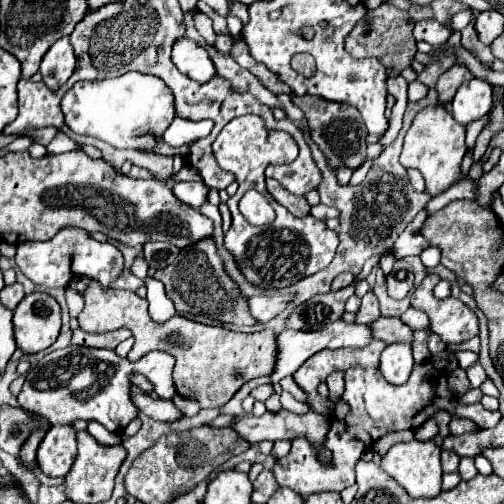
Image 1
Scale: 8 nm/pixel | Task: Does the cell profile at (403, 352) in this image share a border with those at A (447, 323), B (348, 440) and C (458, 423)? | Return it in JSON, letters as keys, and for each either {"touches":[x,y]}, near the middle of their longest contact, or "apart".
{"A":"apart","B":{"touches":[391,382]},"C":"apart"}

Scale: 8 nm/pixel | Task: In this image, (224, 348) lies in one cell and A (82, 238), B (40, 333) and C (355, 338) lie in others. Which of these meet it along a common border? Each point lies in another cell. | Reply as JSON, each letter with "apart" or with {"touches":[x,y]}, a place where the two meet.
{"A":{"touches":[100,283]},"B":"apart","C":{"touches":[277,353]}}

